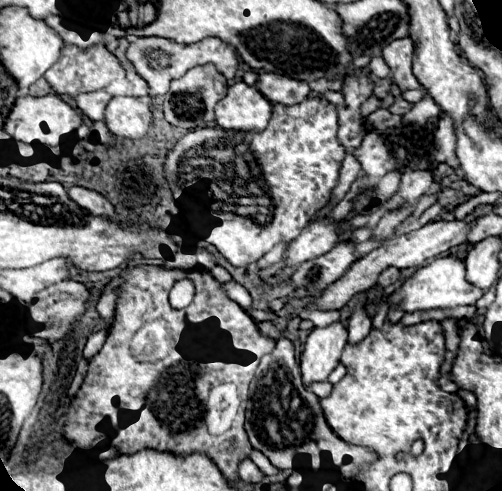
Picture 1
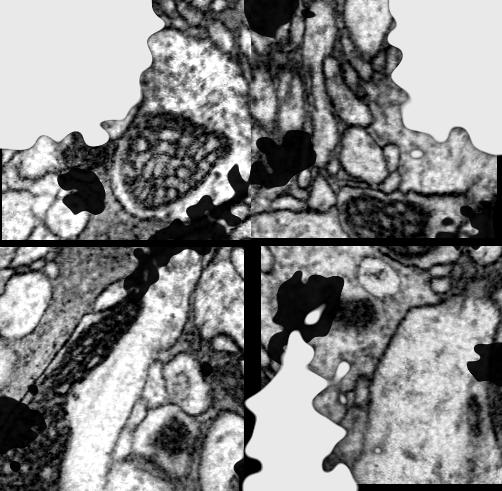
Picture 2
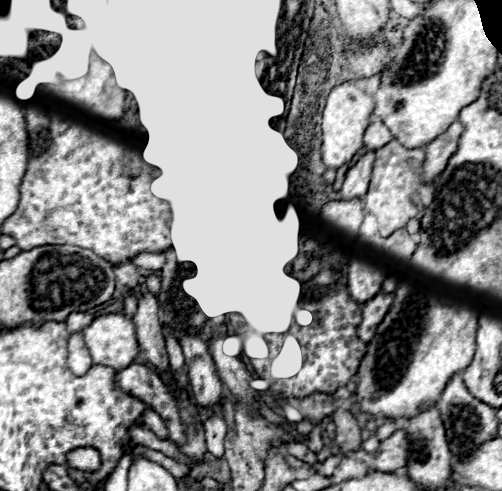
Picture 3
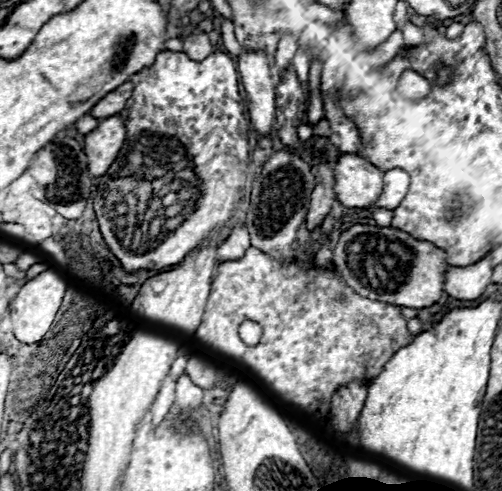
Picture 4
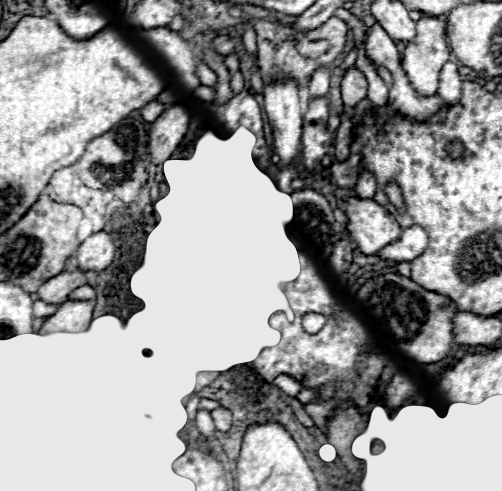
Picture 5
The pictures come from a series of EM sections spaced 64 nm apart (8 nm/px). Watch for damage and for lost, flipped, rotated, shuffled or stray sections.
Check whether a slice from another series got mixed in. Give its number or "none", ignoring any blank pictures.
none

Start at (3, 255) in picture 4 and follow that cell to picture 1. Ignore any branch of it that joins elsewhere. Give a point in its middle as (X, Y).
(78, 72)

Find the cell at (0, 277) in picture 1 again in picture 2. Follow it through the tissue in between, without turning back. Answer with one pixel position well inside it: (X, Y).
(156, 392)

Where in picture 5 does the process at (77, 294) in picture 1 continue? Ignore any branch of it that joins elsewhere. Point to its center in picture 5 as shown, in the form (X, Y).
(223, 418)

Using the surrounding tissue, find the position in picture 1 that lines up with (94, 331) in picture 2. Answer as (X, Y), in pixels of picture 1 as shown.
(48, 197)

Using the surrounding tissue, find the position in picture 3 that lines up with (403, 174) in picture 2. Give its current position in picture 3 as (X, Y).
(58, 344)

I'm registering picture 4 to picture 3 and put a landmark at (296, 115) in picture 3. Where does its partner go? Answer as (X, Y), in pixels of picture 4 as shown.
(80, 328)

